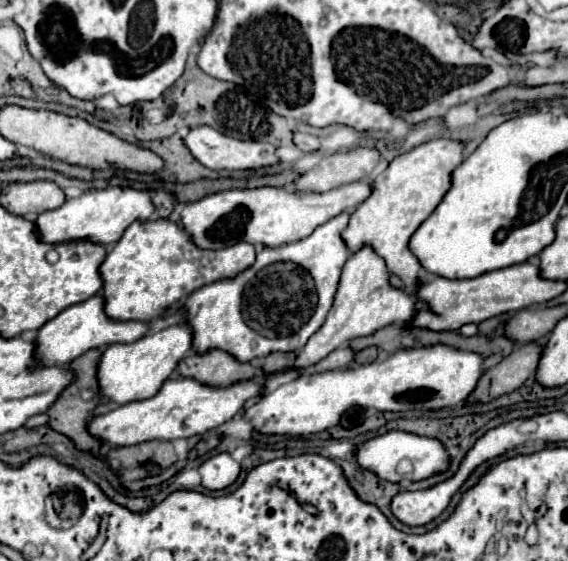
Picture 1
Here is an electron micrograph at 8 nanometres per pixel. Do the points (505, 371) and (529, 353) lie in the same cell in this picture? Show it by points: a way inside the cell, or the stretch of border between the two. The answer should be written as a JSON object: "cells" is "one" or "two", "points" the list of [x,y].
{"cells":"one","points":[[518,363]]}

